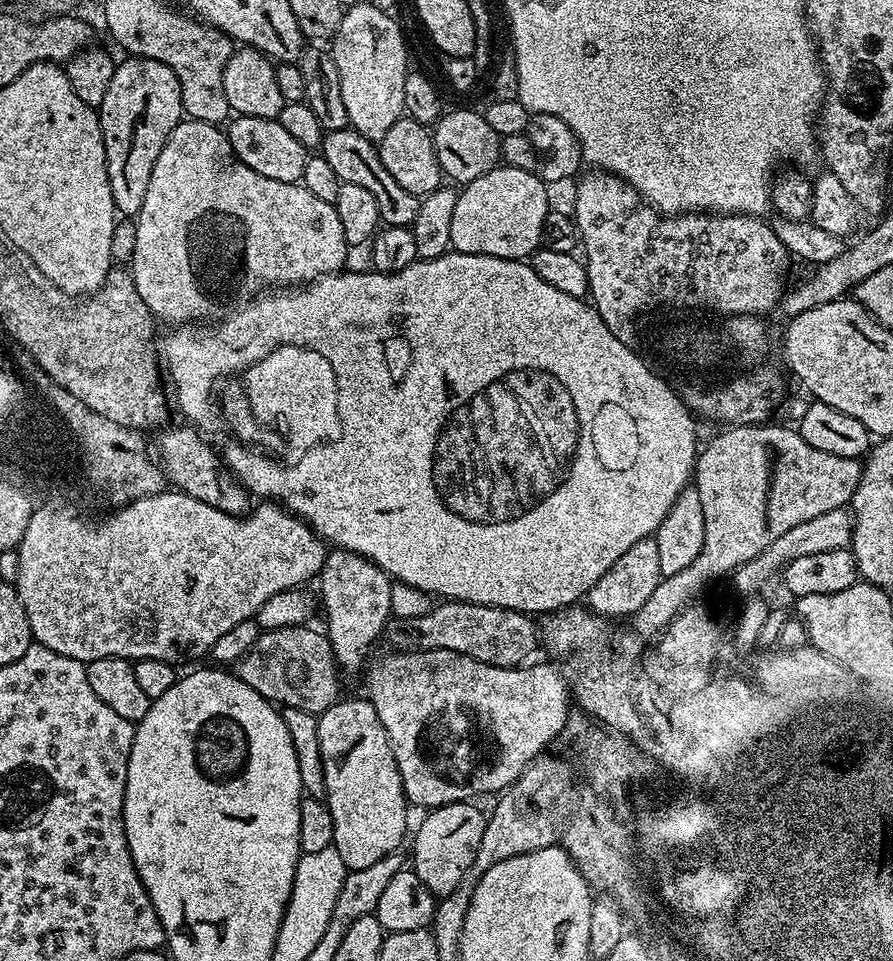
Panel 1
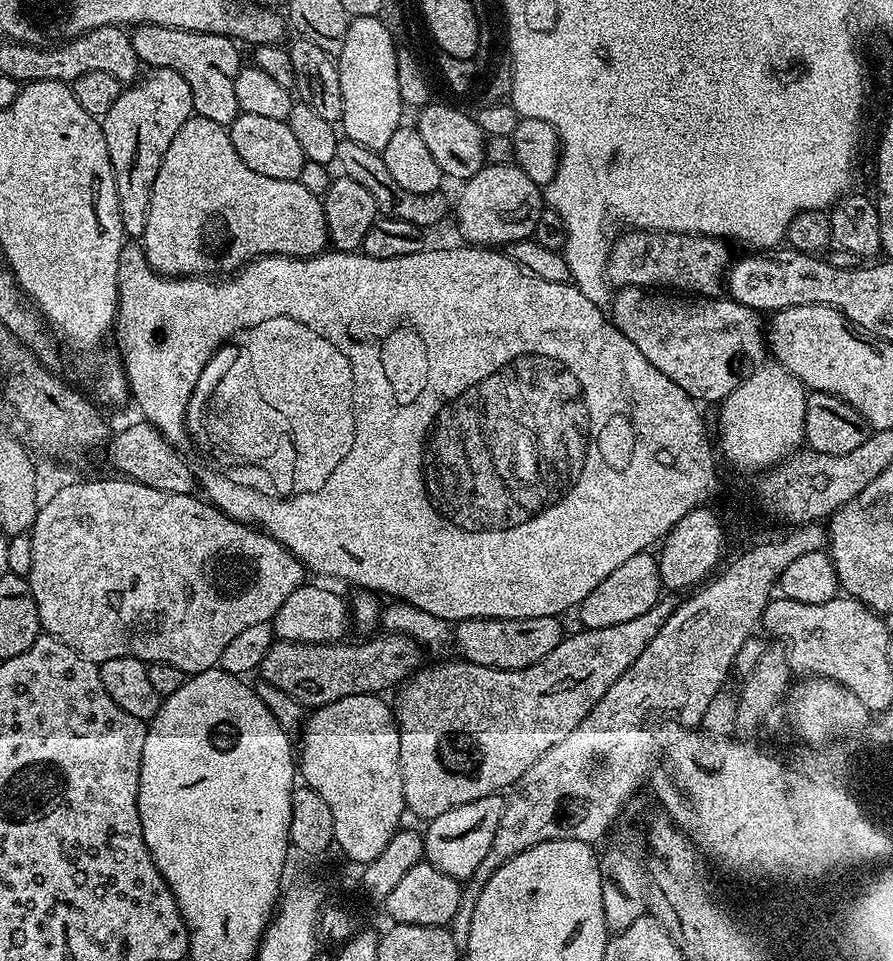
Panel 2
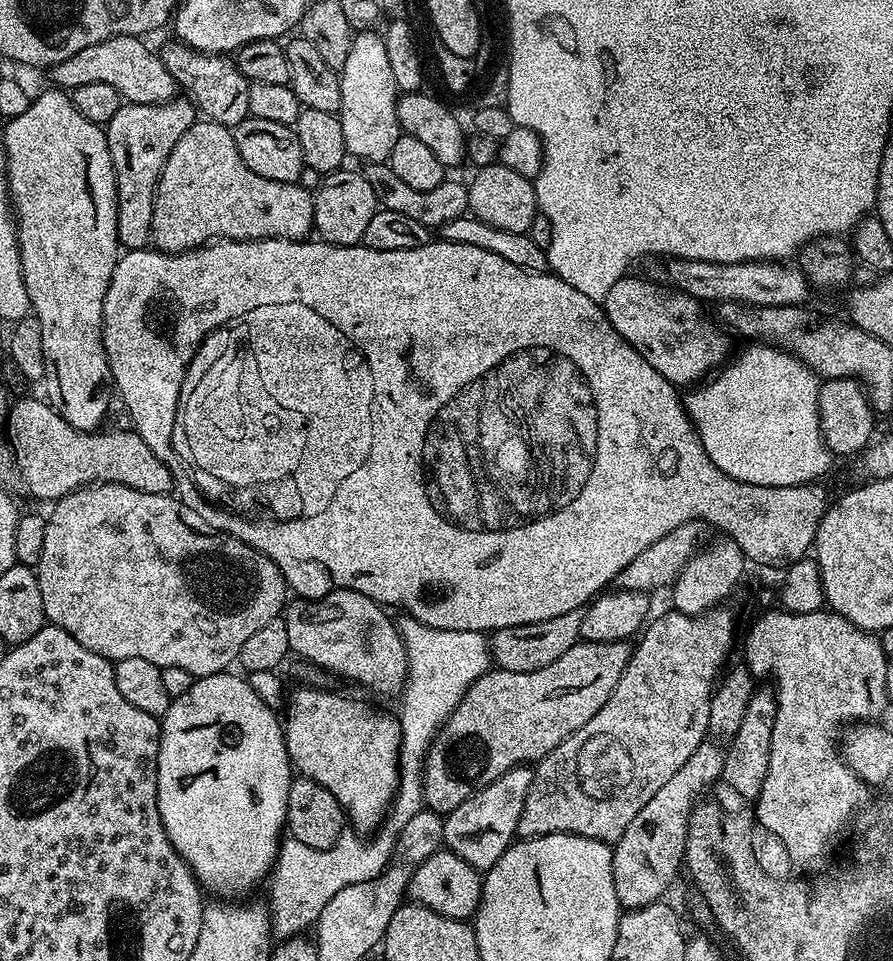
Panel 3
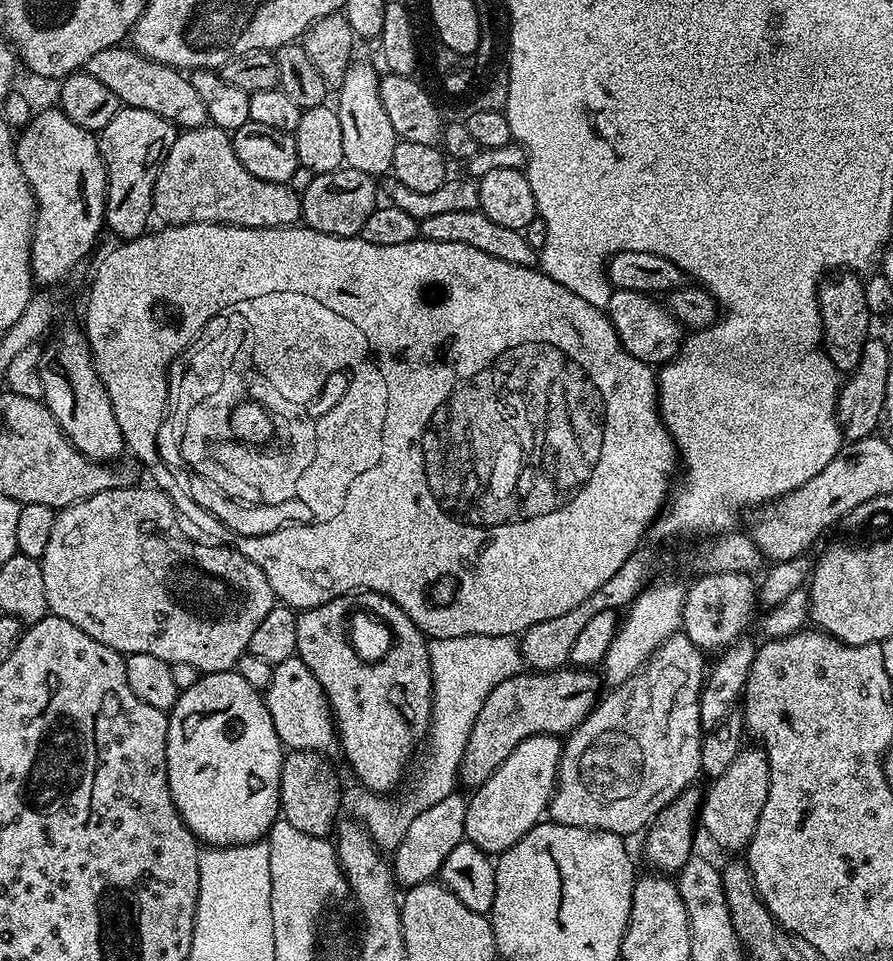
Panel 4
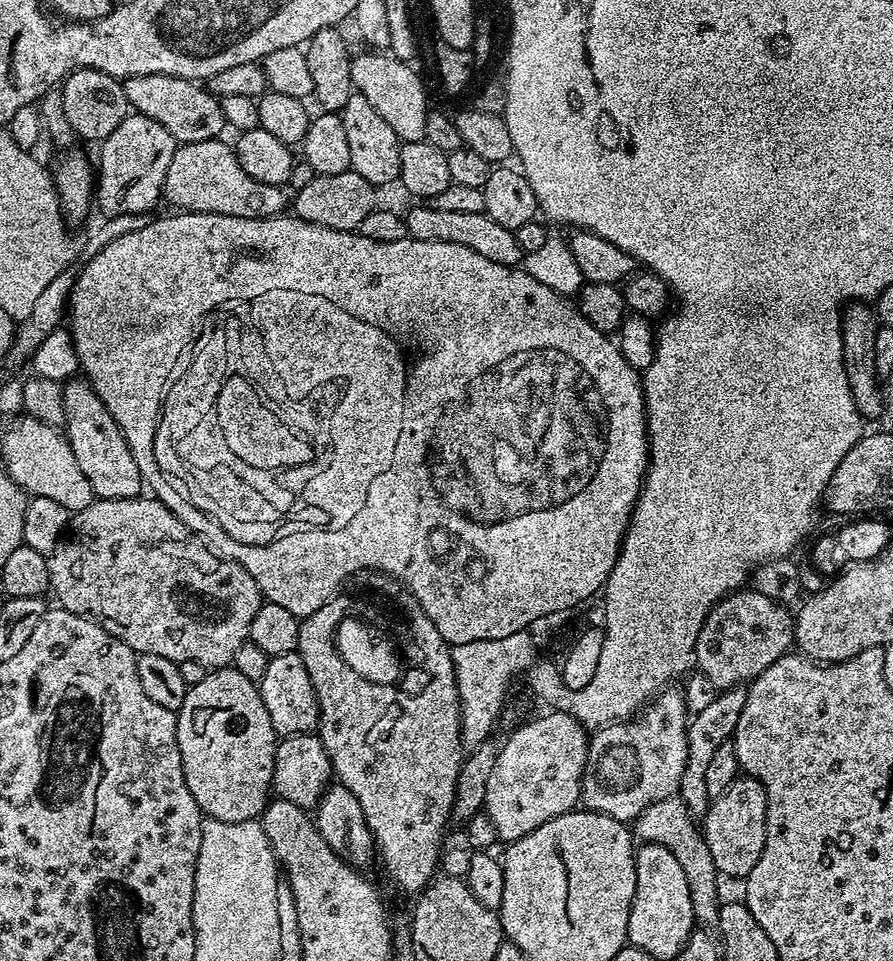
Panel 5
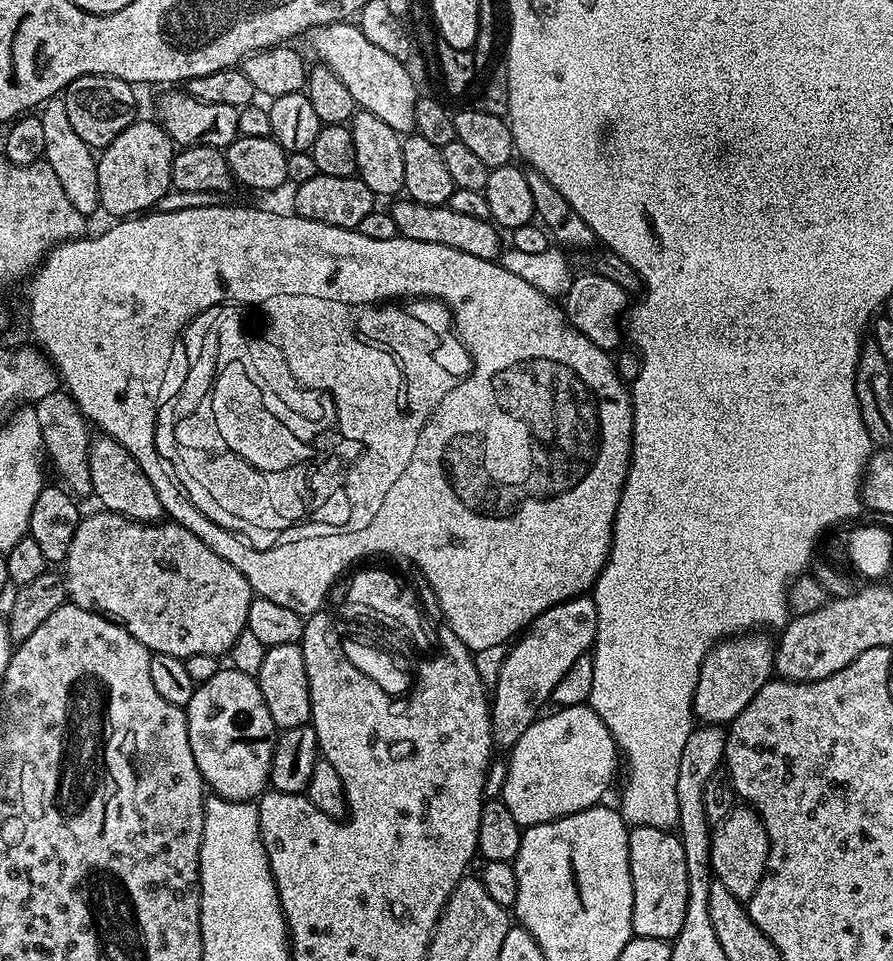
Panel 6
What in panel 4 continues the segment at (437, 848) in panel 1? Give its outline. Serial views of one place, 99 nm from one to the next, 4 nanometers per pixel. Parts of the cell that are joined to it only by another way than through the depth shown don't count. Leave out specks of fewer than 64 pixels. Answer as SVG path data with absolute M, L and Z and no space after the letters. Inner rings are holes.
M531 736L514 746L510 758L506 758L506 762L502 762L502 766L498 766L498 770L494 770L494 774L490 774L490 778L486 778L486 782L471 793L464 827L464 835L471 844L489 854L505 852L545 819L548 802L556 788L561 747L561 741L555 736Z

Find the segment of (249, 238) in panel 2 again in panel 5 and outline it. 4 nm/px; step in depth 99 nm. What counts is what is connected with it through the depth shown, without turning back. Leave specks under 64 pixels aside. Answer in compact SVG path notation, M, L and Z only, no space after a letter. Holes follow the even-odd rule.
M217 138L206 142L181 144L174 158L170 158L170 170L166 170L164 183L165 201L173 204L173 209L182 212L201 212L202 214L230 214L234 218L270 218L279 216L289 207L290 196L279 184L258 182L250 178L236 157L231 143L223 144Z

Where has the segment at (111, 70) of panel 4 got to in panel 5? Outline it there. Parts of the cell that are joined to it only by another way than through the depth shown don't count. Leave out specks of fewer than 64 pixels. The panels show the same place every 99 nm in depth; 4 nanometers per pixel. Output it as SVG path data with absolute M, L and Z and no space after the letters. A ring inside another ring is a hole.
M146 74L128 77L123 81L123 86L129 105L139 115L154 118L158 126L166 126L177 145L214 140L221 135L220 131L225 131L226 125L219 99L213 96L203 83L177 76Z

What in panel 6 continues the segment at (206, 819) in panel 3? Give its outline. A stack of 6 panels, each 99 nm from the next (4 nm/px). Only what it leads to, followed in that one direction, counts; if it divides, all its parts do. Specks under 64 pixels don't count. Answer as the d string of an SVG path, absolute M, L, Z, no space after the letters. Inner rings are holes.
M221 667L220 672L210 678L210 682L196 685L196 692L186 705L186 711L190 750L194 750L194 762L198 762L205 785L215 795L227 800L255 801L269 787L272 751L278 735L274 718L270 718L270 710L266 710L266 698L262 698L259 683L234 667Z

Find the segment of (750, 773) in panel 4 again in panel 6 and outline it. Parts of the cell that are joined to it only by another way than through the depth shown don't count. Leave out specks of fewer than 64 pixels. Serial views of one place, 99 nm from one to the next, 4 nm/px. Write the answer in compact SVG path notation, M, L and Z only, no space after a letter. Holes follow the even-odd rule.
M736 806L724 821L715 825L710 862L714 879L722 882L734 898L745 902L752 899L768 868L768 835L755 808Z

